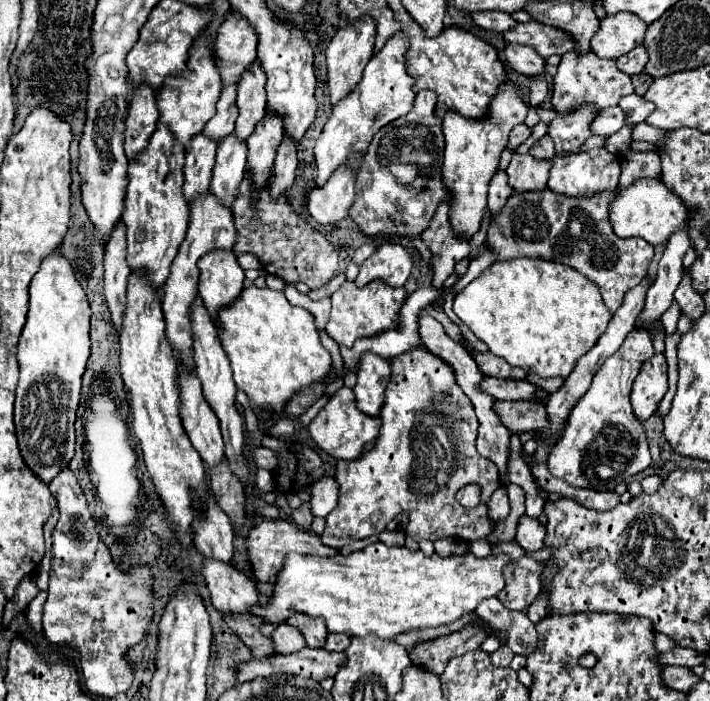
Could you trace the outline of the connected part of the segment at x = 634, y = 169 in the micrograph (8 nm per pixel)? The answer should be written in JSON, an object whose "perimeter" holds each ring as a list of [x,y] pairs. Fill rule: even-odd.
{"perimeter":[[[628,151],[622,161],[620,161],[622,173],[620,173],[620,185],[618,187],[628,187],[634,183],[634,179],[640,177],[658,177],[660,175],[660,159],[658,153],[654,151]]]}

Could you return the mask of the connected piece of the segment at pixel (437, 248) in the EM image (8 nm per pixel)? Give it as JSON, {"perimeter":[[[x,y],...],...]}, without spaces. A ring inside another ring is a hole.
{"perimeter":[[[446,199],[440,203],[436,211],[436,219],[420,233],[420,239],[428,245],[432,259],[432,287],[442,289],[444,281],[454,273],[454,265],[460,259],[466,259],[470,253],[470,243],[458,243],[454,235],[450,235],[450,223],[446,223]]]}

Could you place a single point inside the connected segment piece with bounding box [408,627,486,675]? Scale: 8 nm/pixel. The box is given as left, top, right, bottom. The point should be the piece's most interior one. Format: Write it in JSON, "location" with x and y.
{"location":[433,657]}

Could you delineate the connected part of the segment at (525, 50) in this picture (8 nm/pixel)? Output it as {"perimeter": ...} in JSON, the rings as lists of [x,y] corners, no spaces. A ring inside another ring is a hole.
{"perimeter":[[[508,43],[504,47],[504,55],[506,55],[506,61],[522,75],[536,75],[540,71],[544,71],[544,59],[528,45],[512,45]]]}

